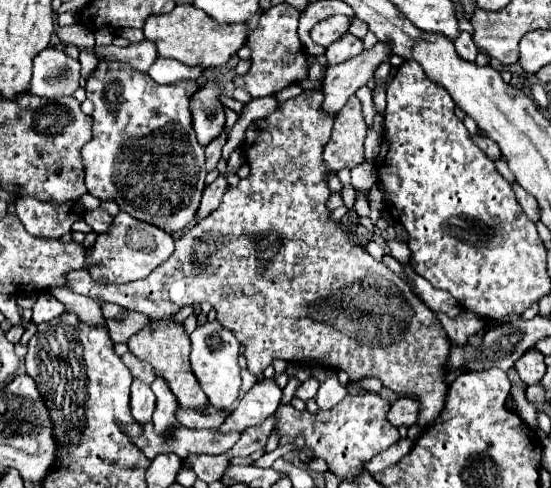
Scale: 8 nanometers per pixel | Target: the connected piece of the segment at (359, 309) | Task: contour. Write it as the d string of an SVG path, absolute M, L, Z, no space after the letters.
M305 90L301 96L281 102L277 106L277 110L273 114L269 114L267 118L261 118L257 122L251 122L245 134L245 142L241 146L241 150L245 152L245 162L249 166L249 176L239 180L237 186L229 186L227 192L223 194L223 200L219 204L219 208L215 212L211 212L211 216L207 216L205 220L197 222L187 234L183 234L177 242L175 242L175 250L169 256L167 262L163 262L159 268L155 268L147 278L137 280L137 282L129 282L129 284L99 284L95 282L87 270L81 272L71 272L69 274L69 286L77 292L77 294L85 294L93 300L103 300L103 302L115 302L123 308L129 310L137 310L149 318L165 318L165 316L173 316L177 314L185 304L193 304L193 300L207 300L211 302L211 306L217 310L217 320L229 328L235 338L245 346L245 358L247 358L247 370L255 376L263 376L263 370L277 358L285 360L285 362L293 362L293 364L307 364L307 366L321 366L321 368L331 368L331 370L345 370L349 374L349 382L357 382L363 378L379 378L381 384L393 392L409 392L417 398L419 402L419 418L417 418L417 426L425 428L425 424L431 424L437 416L437 412L443 406L445 400L445 392L447 392L447 384L443 382L445 376L445 360L449 356L449 338L441 326L441 322L437 320L437 316L411 292L411 288L397 278L385 264L373 260L365 248L365 244L355 242L353 236L341 228L341 226L333 226L331 224L331 212L327 210L325 202L331 194L329 186L327 186L327 176L335 174L333 170L329 170L323 162L323 148L329 142L331 136L331 128L333 128L333 120L335 114L325 114L321 112L321 104L323 104L323 92L321 90Z

